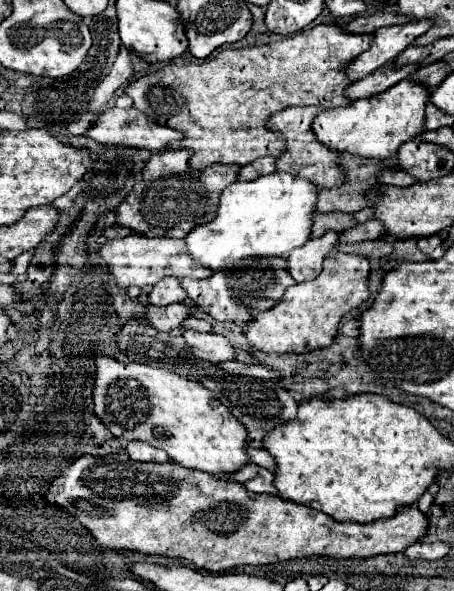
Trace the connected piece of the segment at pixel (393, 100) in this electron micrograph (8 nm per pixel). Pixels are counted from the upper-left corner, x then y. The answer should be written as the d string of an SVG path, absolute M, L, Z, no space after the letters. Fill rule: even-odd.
M404 79L380 95L360 99L348 107L324 109L316 115L312 129L320 143L336 151L390 161L396 159L402 143L424 133L424 109L428 99L430 89L424 83Z

